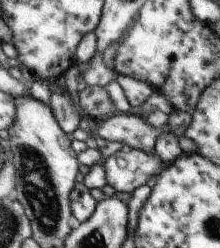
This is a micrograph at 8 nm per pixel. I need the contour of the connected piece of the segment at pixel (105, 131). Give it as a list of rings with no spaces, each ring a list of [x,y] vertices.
[[[133,112],[114,115],[111,119],[101,122],[99,128],[95,135],[151,153],[155,151],[155,141],[159,139],[159,135],[172,133],[166,125],[161,129],[151,127],[141,116]]]

